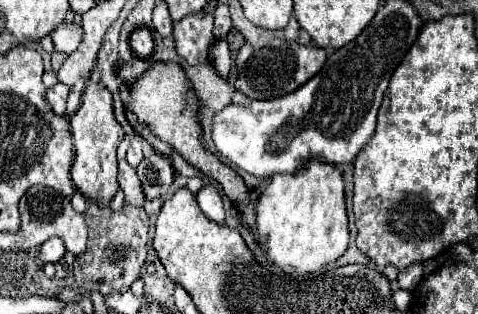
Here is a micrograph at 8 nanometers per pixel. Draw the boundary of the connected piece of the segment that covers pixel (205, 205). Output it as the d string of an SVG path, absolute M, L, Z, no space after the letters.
M204 186L198 194L196 194L198 206L200 210L214 222L222 224L224 222L224 206L222 206L222 198L218 194L218 190L214 186Z

